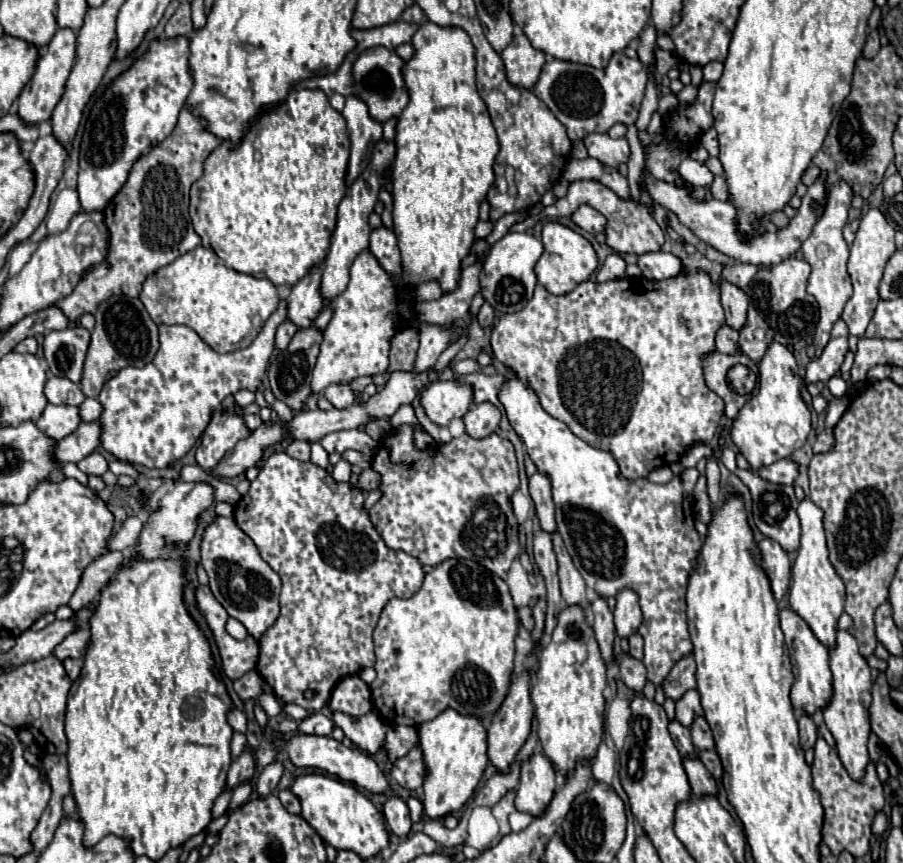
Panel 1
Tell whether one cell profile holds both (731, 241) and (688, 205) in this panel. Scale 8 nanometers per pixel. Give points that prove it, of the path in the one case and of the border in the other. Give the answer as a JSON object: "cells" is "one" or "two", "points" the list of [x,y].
{"cells":"one","points":[[712,220]]}

